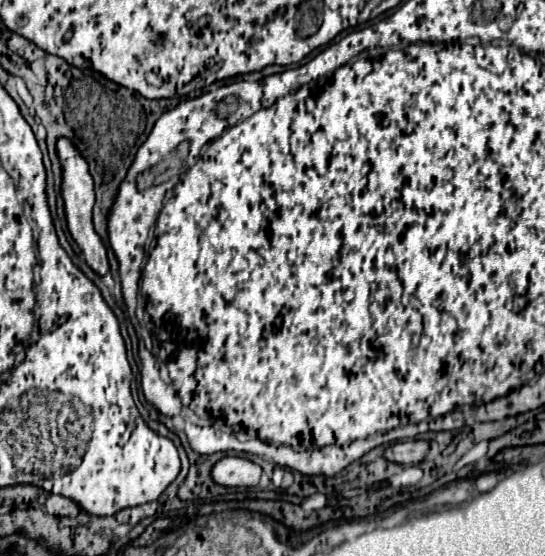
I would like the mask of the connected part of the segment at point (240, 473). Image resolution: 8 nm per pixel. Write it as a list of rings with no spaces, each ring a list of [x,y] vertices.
[[[224,457],[212,469],[214,481],[224,487],[252,487],[258,485],[260,475],[260,465],[242,457]]]

